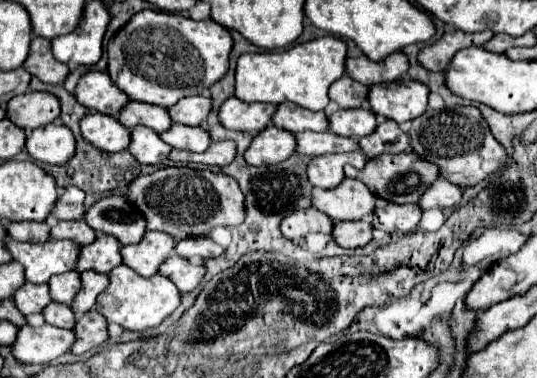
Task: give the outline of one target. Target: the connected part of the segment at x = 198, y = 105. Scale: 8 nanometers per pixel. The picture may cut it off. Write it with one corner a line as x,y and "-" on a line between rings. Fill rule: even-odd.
189,96
183,98
179,104
169,108
169,114
173,122
187,124
187,126
201,126
205,124
209,112
211,112
211,98
209,96

